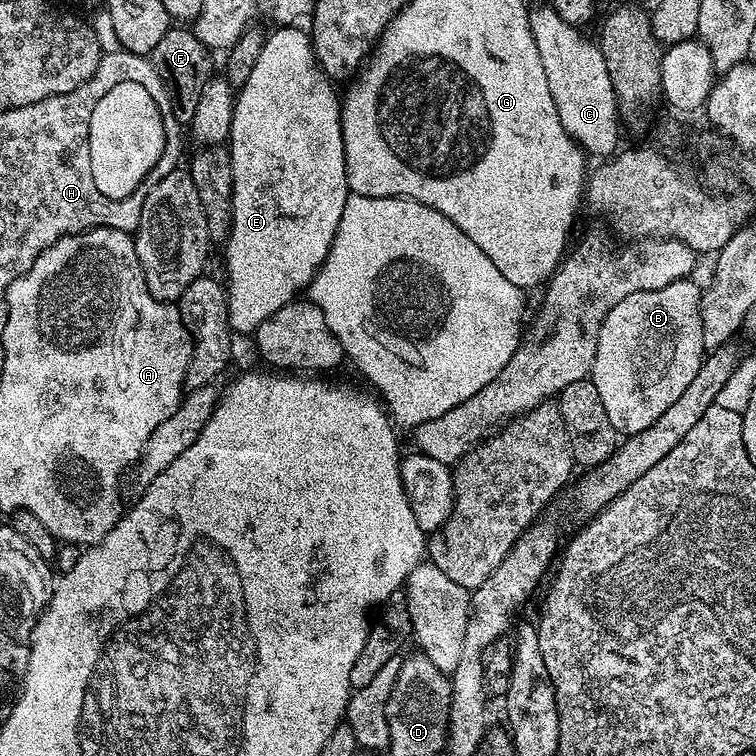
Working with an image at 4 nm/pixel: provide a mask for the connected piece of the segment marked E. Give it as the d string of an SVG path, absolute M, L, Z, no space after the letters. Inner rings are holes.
M276 26L271 29L264 37L264 45L262 46L262 54L258 54L258 62L254 62L254 71L250 73L250 78L246 78L244 85L235 93L234 96L234 114L232 115L232 134L230 137L230 151L232 154L232 173L234 174L234 186L232 187L232 225L228 228L228 238L223 241L224 248L224 268L228 271L228 280L226 279L226 291L228 293L228 325L231 326L233 333L248 332L255 333L258 326L262 326L262 322L266 322L266 318L270 318L270 314L278 314L278 310L282 310L282 306L292 303L307 289L316 277L316 271L322 266L322 262L326 258L326 254L330 250L330 246L334 242L334 234L338 230L338 222L342 222L342 210L346 210L346 202L350 195L348 190L348 175L346 174L346 154L344 153L344 143L342 142L342 122L340 121L340 102L341 97L338 95L338 88L324 71L320 69L320 64L316 60L316 55L312 49L312 38L307 31L304 32L300 26Z

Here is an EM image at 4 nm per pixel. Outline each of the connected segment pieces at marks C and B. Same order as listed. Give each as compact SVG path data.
M544 6L544 8L533 7L531 11L529 11L528 17L530 18L530 30L534 34L534 46L538 50L538 58L542 58L542 70L546 70L546 82L550 86L550 94L554 98L554 106L558 106L558 116L562 118L562 126L566 126L566 132L584 149L589 157L611 157L618 148L616 143L620 140L620 122L622 126L622 120L618 115L618 109L616 107L616 95L614 94L614 86L610 82L610 70L606 70L606 62L604 61L604 55L602 54L599 43L597 43L595 39L587 40L587 38L580 33L583 31L581 31L577 25L571 24L570 22L562 22L562 18L558 18L558 14L554 14L554 10L551 6Z
M692 278L675 280L661 288L635 292L622 298L622 302L618 302L618 306L614 306L606 314L598 330L598 346L590 379L598 388L611 425L621 437L638 434L660 418L685 393L686 386L693 381L705 360L700 309L702 288L694 281Z

